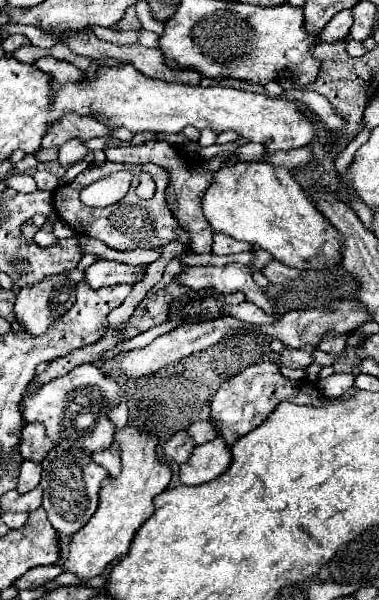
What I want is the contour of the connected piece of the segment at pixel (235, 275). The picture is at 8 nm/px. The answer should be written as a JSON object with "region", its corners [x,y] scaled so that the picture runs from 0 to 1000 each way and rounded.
{"region":[[[641,440],[604,443],[483,443],[483,450],[462,460],[462,470],[499,477],[509,483],[567,480],[573,487],[641,487],[652,503],[683,510],[699,523],[726,520],[726,507],[710,493],[673,473],[662,450]]]}

